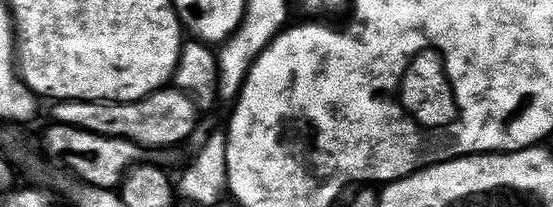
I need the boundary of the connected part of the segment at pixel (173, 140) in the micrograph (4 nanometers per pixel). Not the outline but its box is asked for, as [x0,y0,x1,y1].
[53,86,199,149]

